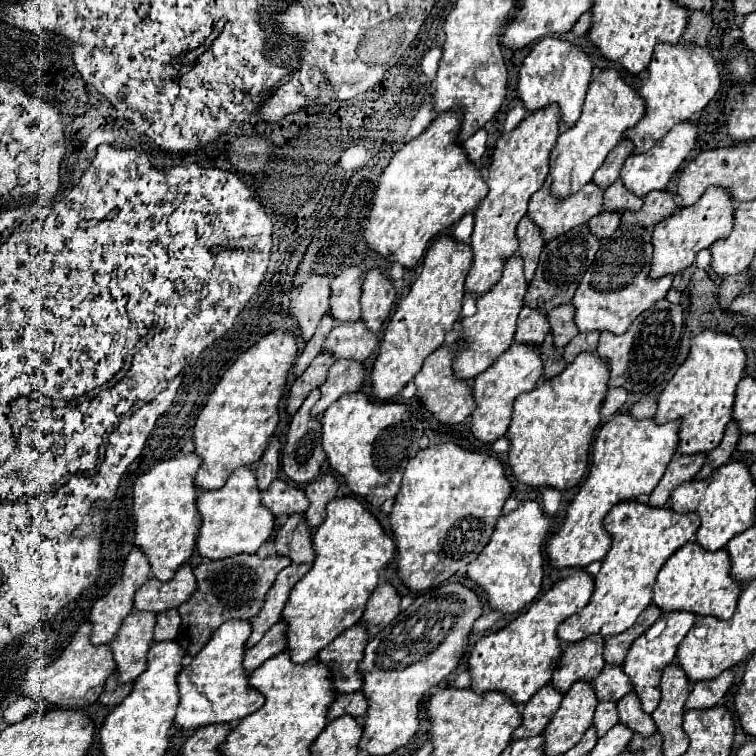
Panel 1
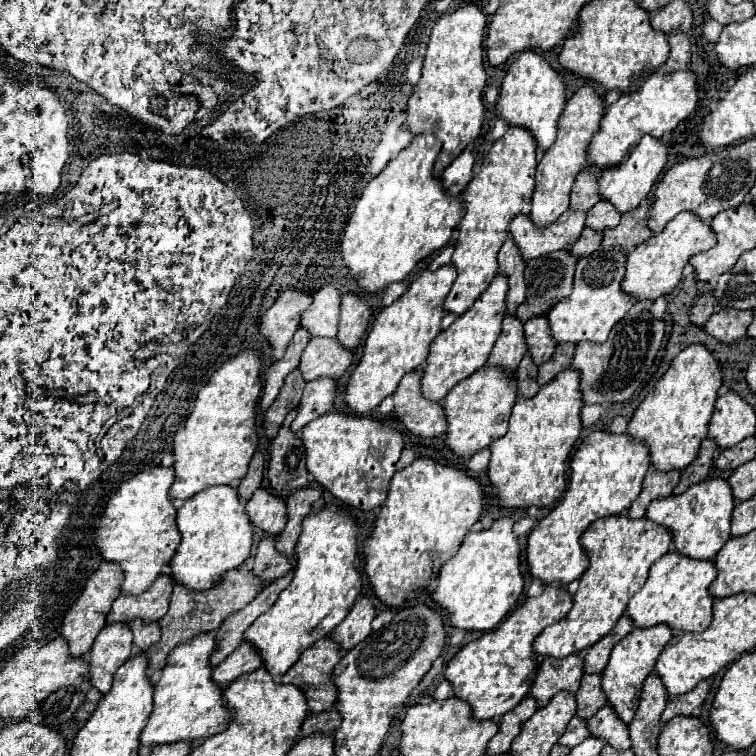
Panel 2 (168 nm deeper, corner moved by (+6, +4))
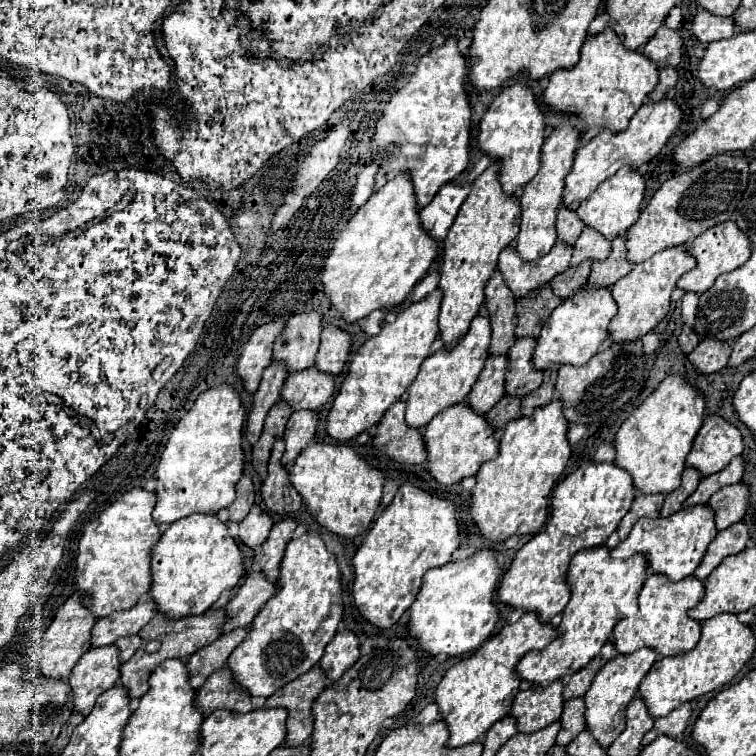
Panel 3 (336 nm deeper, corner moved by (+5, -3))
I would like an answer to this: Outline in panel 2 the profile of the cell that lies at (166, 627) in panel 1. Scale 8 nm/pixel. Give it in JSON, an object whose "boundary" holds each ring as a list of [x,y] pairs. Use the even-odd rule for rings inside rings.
{"boundary":[[[134,619],[132,623],[132,633],[134,633],[134,645],[140,649],[140,651],[146,651],[150,649],[158,639],[160,639],[160,625],[158,621],[152,621],[152,623],[144,623],[142,619]]]}

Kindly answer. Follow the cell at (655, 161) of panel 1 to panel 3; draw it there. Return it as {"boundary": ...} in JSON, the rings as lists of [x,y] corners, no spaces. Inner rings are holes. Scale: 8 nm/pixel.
{"boundary":[[[625,166],[613,178],[605,180],[589,198],[585,198],[585,202],[581,202],[581,206],[577,208],[577,218],[585,226],[603,234],[607,240],[615,240],[617,236],[625,234],[637,222],[639,204],[643,202],[643,194],[645,194],[643,176],[637,170],[631,170],[629,166]]]}

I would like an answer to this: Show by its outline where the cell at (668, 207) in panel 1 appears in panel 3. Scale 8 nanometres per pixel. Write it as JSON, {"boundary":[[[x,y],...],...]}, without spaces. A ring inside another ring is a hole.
{"boundary":[[[621,236],[613,242],[613,250],[611,250],[609,258],[605,262],[593,264],[587,282],[593,284],[591,290],[611,288],[619,278],[629,274],[631,268],[633,266],[629,266],[629,262],[625,262],[625,236]]]}

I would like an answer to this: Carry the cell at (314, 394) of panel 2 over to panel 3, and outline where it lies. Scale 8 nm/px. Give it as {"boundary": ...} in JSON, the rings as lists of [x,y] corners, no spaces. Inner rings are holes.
{"boundary":[[[299,410],[297,414],[291,414],[285,430],[285,454],[281,458],[283,466],[289,466],[301,450],[313,440],[317,428],[317,416],[311,410]]]}

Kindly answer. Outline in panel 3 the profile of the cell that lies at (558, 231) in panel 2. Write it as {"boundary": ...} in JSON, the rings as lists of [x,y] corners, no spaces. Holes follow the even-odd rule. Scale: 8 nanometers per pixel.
{"boundary":[[[557,242],[553,250],[537,262],[521,262],[521,258],[517,258],[517,250],[509,246],[501,252],[497,270],[503,274],[503,282],[513,292],[515,300],[519,300],[537,292],[543,284],[565,272],[565,268],[569,268],[569,254],[571,246],[561,246]]]}

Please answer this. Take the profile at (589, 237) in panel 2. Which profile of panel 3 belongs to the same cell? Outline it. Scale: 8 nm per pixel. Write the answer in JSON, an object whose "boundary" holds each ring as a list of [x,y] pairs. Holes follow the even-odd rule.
{"boundary":[[[581,262],[581,266],[577,268],[567,268],[565,274],[559,274],[557,278],[553,278],[551,282],[553,294],[563,300],[571,298],[585,286],[589,272],[591,272],[591,262]]]}

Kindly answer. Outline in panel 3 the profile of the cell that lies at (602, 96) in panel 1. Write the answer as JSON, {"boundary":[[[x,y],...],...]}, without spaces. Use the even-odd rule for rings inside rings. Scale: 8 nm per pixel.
{"boundary":[[[563,124],[563,126],[553,130],[553,134],[545,140],[545,144],[541,148],[541,168],[535,174],[535,178],[523,188],[523,194],[519,198],[519,204],[521,204],[521,232],[517,236],[515,250],[517,250],[517,254],[523,262],[533,262],[533,260],[545,256],[557,240],[557,232],[553,230],[553,222],[555,222],[557,208],[561,204],[561,194],[563,194],[563,188],[565,188],[563,186],[565,176],[569,174],[569,170],[573,166],[577,144],[579,144],[579,132],[573,126]]]}

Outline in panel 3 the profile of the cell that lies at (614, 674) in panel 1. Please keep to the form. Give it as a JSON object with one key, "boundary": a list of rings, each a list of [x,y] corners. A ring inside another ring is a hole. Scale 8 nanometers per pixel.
{"boundary":[[[573,698],[569,702],[565,702],[563,712],[561,712],[561,730],[557,734],[555,744],[559,746],[567,746],[579,732],[585,730],[585,720],[583,720],[583,712],[585,712],[585,702],[583,698]]]}

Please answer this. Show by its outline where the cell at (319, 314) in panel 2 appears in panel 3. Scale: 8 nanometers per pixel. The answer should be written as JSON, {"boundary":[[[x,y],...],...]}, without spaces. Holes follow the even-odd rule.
{"boundary":[[[317,312],[297,314],[287,320],[273,344],[273,362],[285,364],[287,372],[301,372],[313,366],[321,336],[321,316]]]}

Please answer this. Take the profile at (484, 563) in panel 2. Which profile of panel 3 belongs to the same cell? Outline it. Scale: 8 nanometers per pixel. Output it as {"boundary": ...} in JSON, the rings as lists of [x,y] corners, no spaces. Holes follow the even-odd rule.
{"boundary":[[[479,550],[467,560],[429,570],[409,608],[409,636],[415,638],[417,650],[427,656],[447,654],[449,658],[475,652],[493,634],[499,620],[495,606],[499,578],[501,568],[493,550]]]}

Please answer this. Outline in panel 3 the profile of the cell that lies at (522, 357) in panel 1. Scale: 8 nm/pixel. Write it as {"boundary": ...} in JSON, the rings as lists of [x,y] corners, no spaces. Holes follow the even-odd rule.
{"boundary":[[[465,404],[451,406],[449,410],[437,414],[437,418],[433,418],[433,422],[429,422],[425,428],[423,442],[427,450],[427,472],[443,486],[457,484],[463,478],[477,474],[483,462],[497,456],[495,430],[489,426],[489,422],[485,422],[485,416],[473,414],[473,410],[469,410]]]}

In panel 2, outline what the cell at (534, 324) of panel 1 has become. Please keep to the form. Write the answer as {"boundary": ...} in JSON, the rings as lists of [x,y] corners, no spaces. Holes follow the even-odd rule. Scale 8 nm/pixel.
{"boundary":[[[516,315],[504,317],[502,335],[496,341],[496,347],[492,349],[492,359],[488,359],[488,365],[502,365],[508,371],[516,371],[518,363],[522,361],[524,353],[528,351],[522,325],[524,323]]]}

